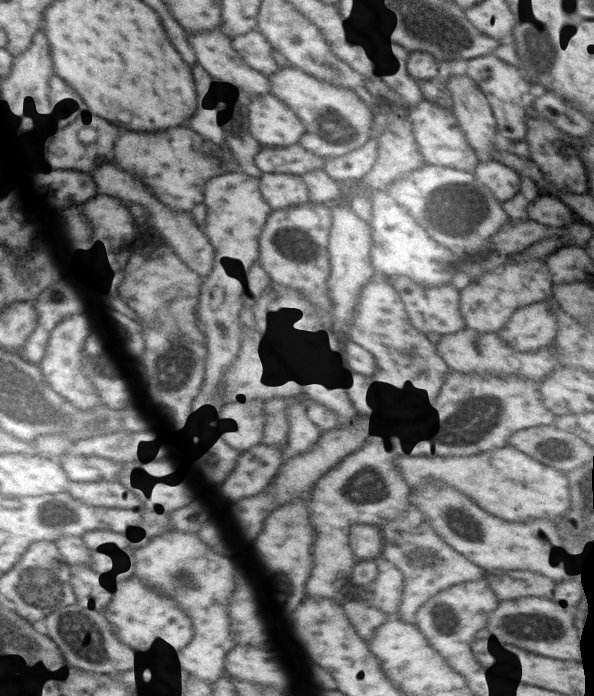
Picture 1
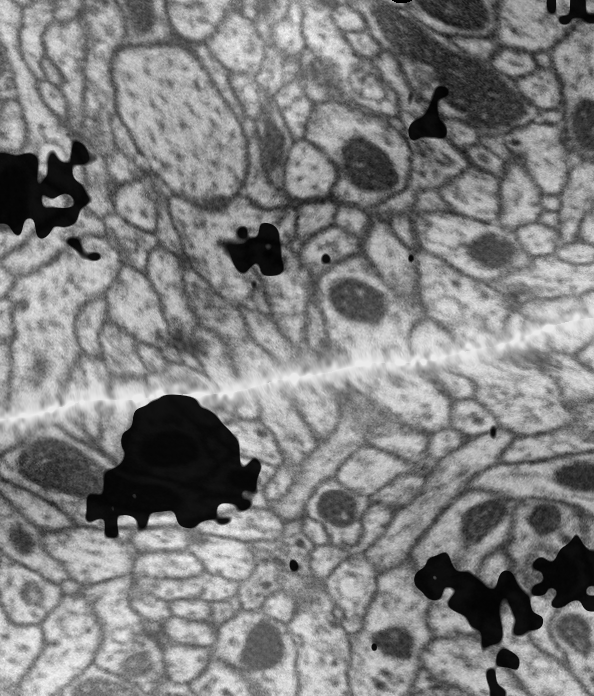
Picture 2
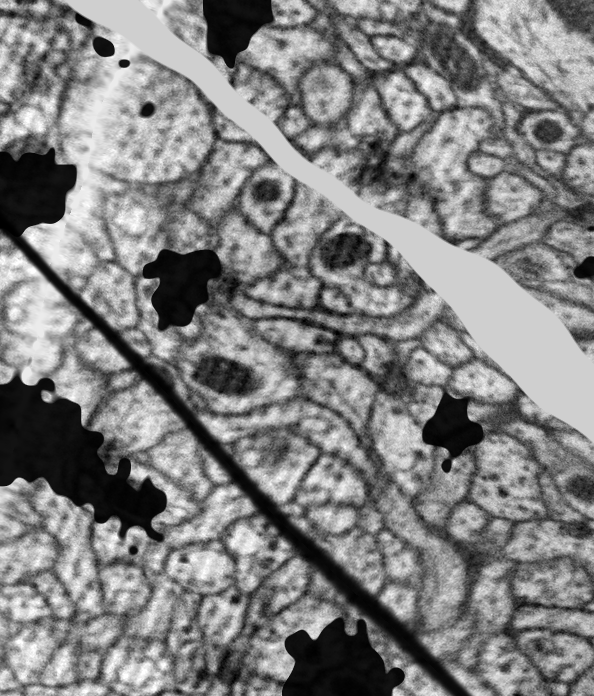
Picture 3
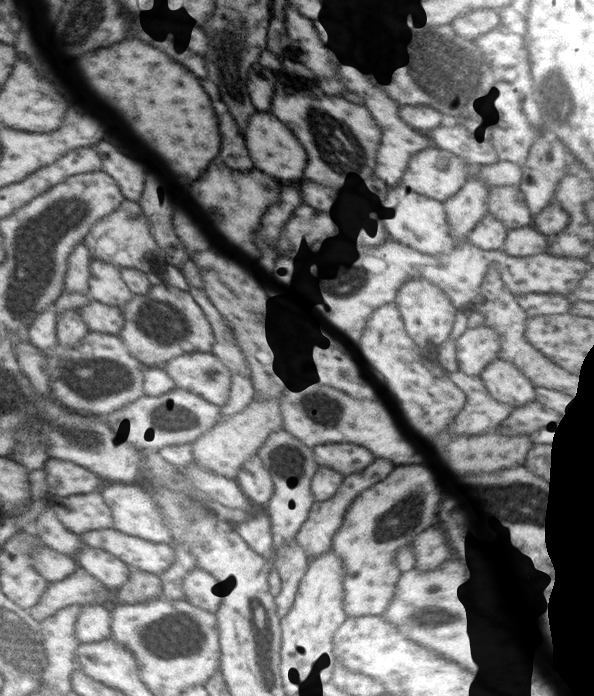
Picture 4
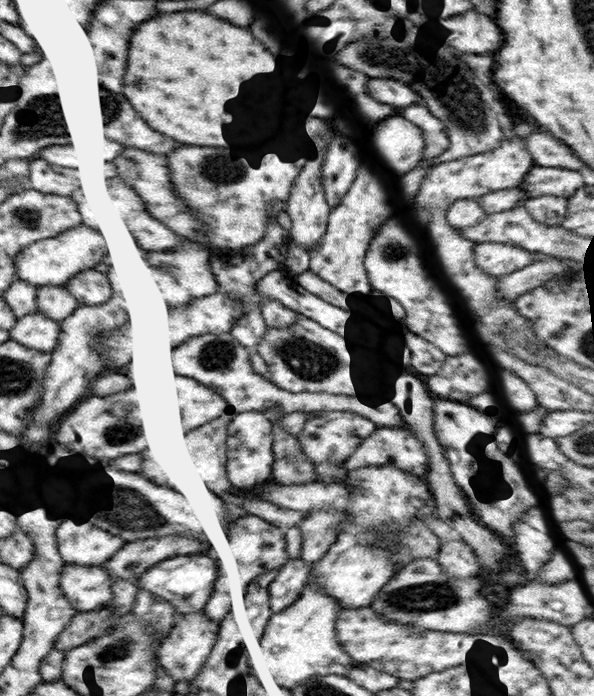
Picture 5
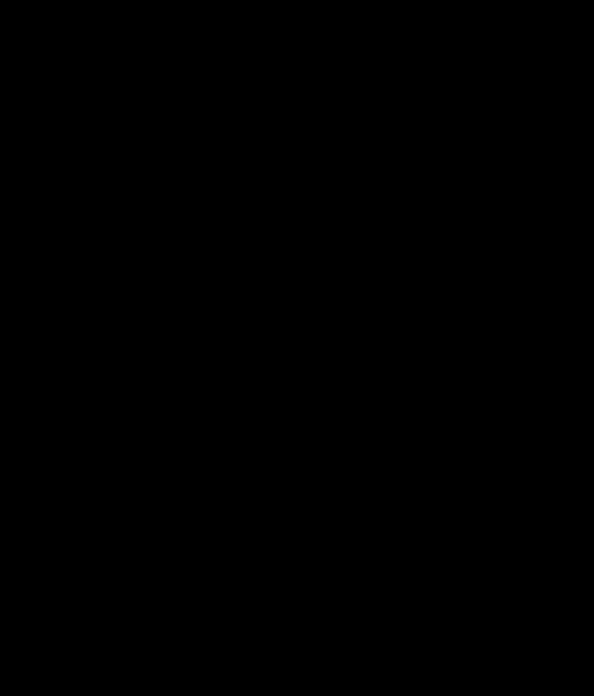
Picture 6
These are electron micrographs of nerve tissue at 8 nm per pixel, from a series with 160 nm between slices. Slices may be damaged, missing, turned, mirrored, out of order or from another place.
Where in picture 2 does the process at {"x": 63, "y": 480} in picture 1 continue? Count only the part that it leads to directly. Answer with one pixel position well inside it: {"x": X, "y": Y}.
{"x": 92, "y": 557}

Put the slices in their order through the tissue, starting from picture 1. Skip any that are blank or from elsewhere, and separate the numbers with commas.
1, 2, 4, 5, 3

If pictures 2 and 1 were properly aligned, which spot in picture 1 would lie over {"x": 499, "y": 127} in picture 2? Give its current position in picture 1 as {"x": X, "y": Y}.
{"x": 452, "y": 64}

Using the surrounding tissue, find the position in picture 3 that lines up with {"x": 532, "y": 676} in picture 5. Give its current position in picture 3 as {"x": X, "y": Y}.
{"x": 482, "y": 687}

